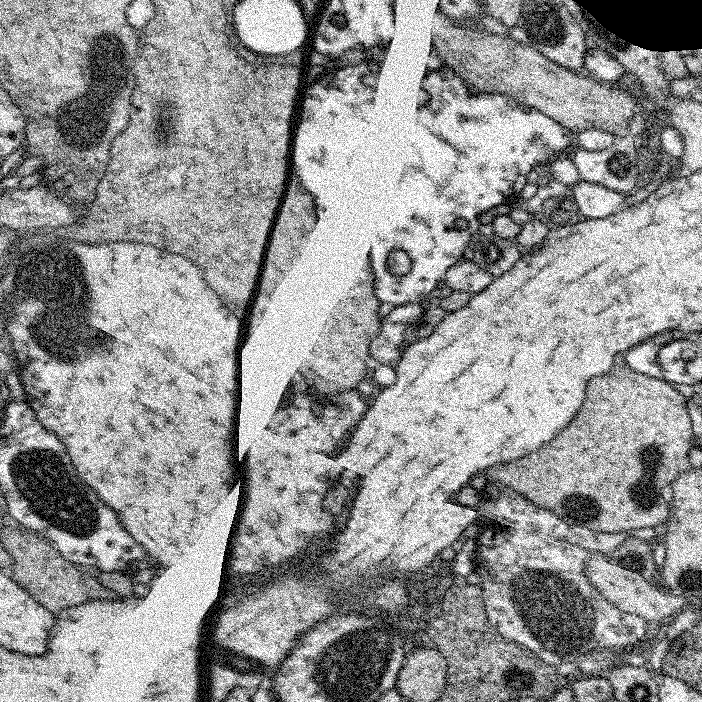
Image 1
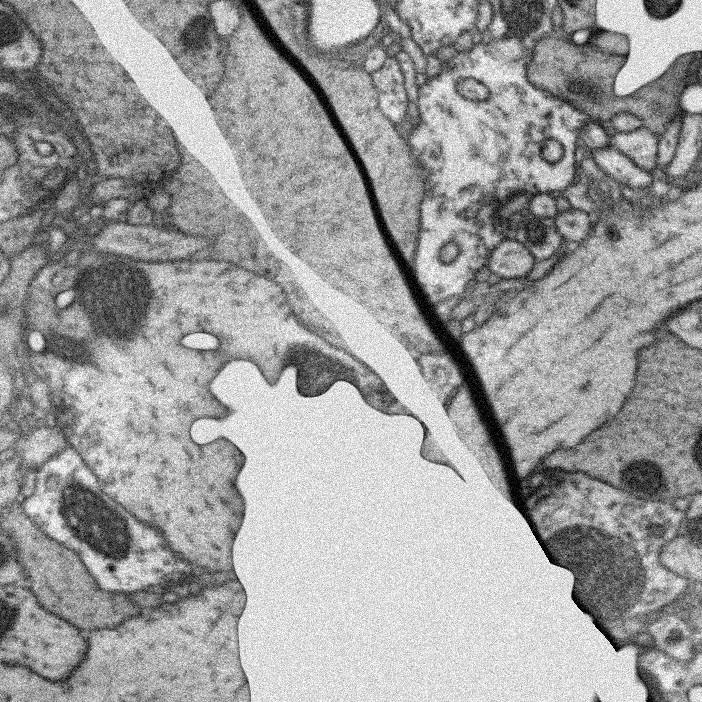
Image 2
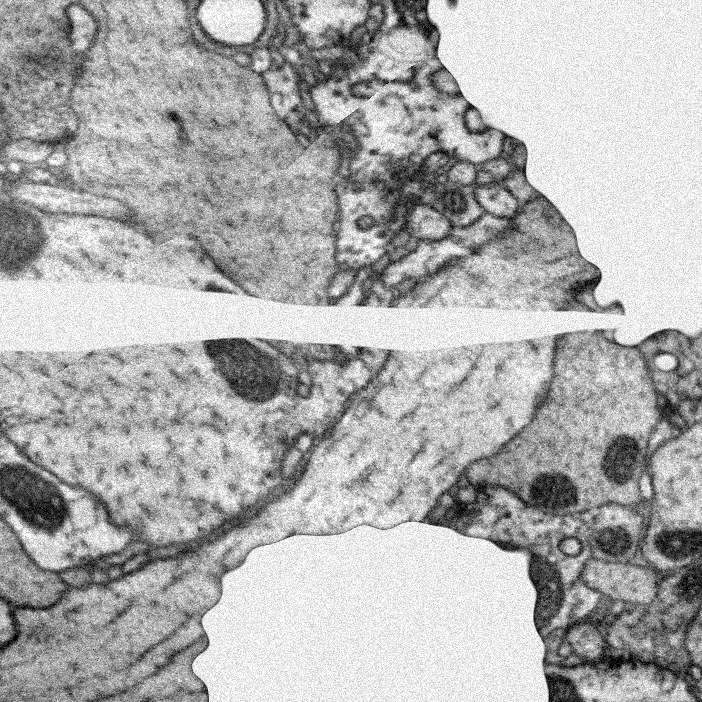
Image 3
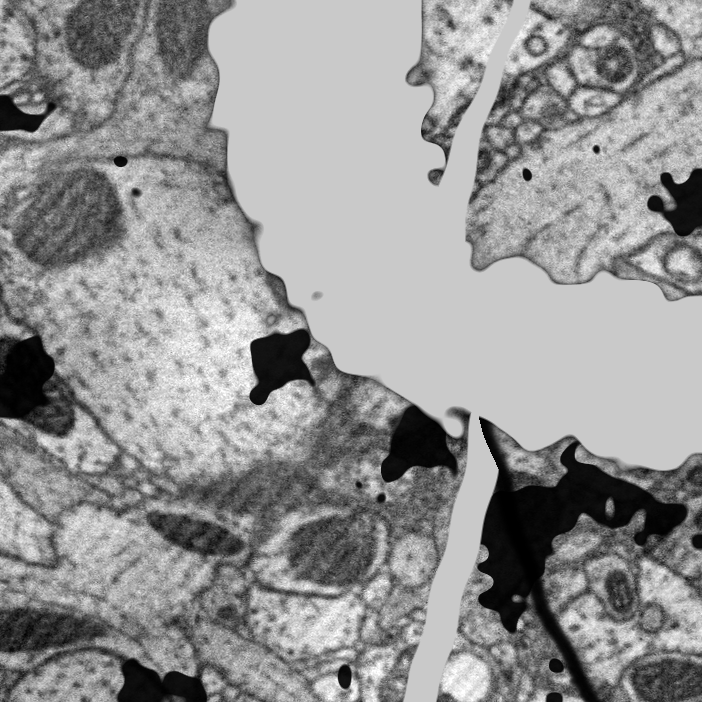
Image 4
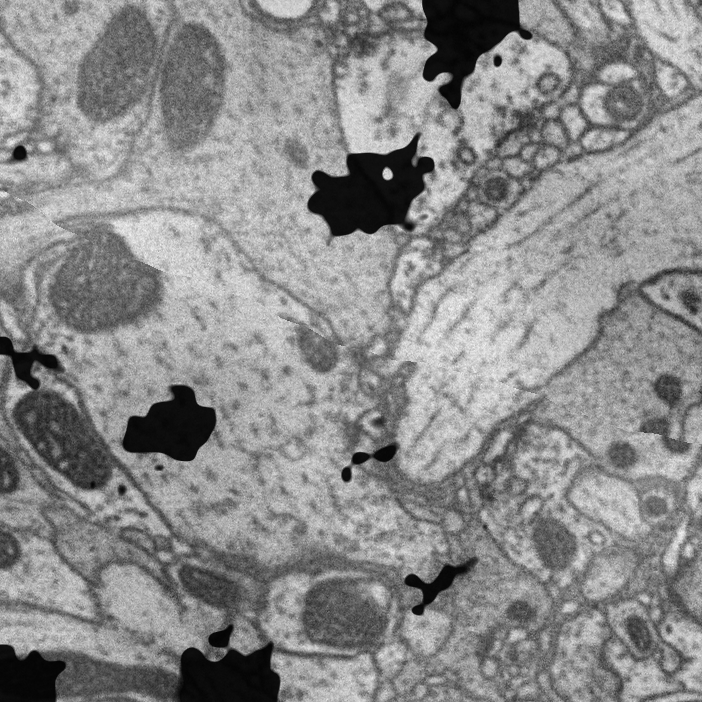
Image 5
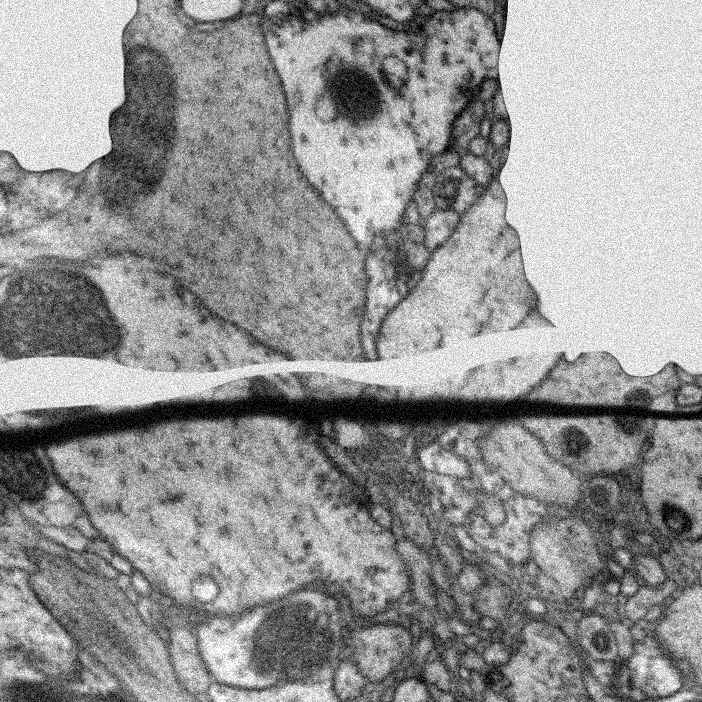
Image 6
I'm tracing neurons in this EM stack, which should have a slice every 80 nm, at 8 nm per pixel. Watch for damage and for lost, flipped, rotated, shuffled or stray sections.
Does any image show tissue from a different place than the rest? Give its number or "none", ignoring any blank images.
none

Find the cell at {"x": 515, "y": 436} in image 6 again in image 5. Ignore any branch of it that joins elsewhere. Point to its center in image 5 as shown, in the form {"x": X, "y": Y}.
{"x": 614, "y": 502}

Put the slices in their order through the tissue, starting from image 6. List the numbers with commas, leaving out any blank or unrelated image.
6, 5, 4, 1, 2, 3

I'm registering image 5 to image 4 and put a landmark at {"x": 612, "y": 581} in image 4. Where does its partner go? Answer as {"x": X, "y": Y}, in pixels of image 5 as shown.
{"x": 633, "y": 623}

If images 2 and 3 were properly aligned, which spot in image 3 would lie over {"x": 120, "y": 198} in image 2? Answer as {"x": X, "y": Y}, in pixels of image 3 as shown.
{"x": 18, "y": 158}

